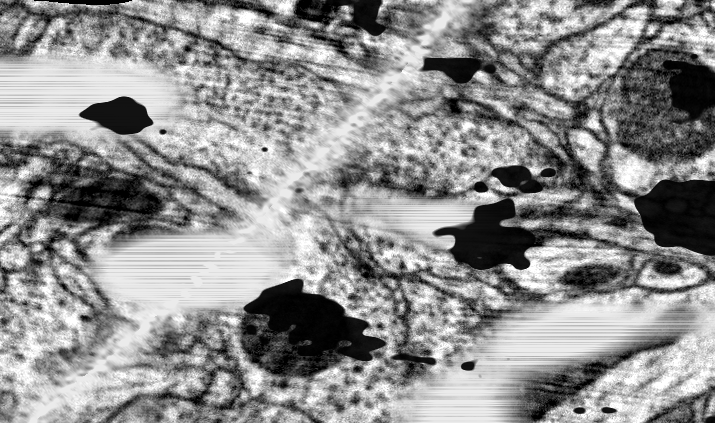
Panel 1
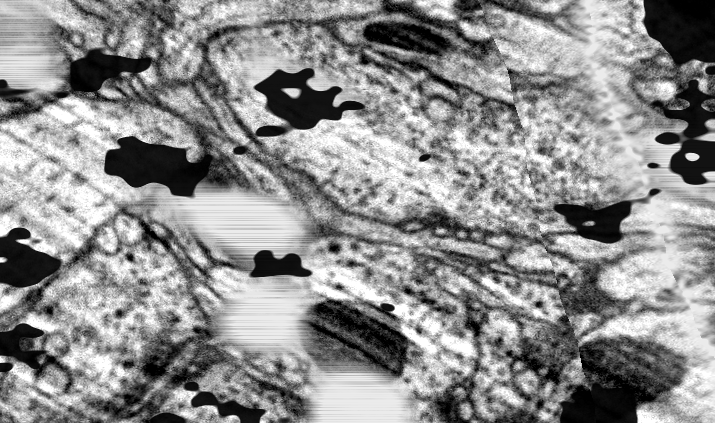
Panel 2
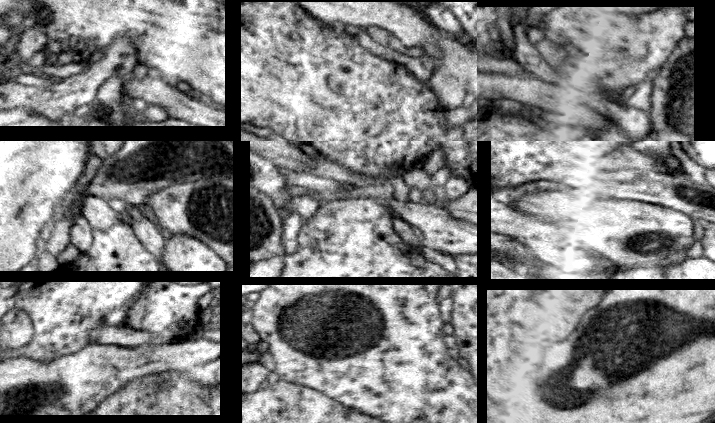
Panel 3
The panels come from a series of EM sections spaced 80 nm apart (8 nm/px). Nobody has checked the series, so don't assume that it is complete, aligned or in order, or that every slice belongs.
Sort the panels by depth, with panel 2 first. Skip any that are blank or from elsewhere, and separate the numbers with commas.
2, 1, 3

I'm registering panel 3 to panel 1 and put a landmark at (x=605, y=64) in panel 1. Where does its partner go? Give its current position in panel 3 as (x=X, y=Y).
(x=652, y=53)

